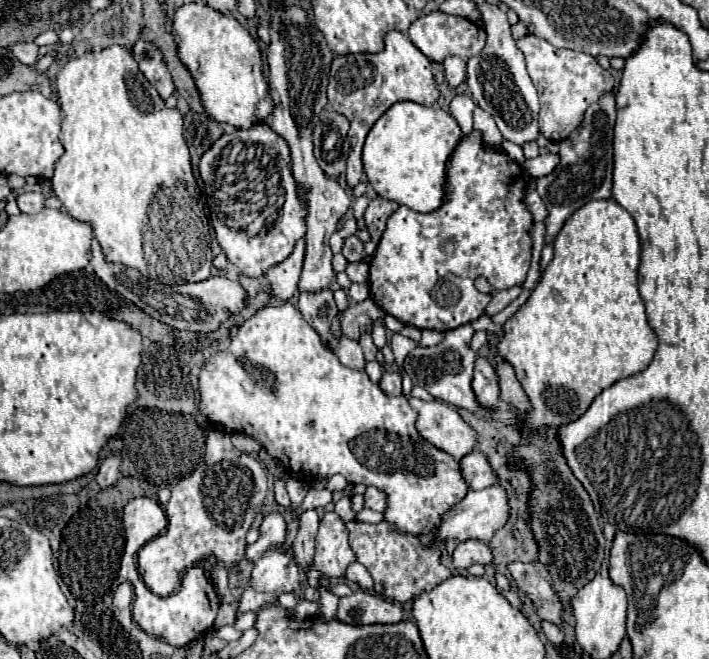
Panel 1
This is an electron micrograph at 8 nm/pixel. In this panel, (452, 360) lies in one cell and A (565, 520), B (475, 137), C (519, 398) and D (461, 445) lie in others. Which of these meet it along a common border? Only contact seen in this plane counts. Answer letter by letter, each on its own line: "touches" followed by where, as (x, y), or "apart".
A: touches (518, 422)
B: touches (457, 326)
C: touches (513, 407)
D: touches (446, 402)

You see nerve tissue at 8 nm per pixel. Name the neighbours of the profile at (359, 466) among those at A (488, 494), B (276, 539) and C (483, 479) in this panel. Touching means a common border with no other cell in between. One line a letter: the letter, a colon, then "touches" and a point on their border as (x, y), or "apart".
A: touches (450, 508)
B: apart
C: touches (463, 476)

